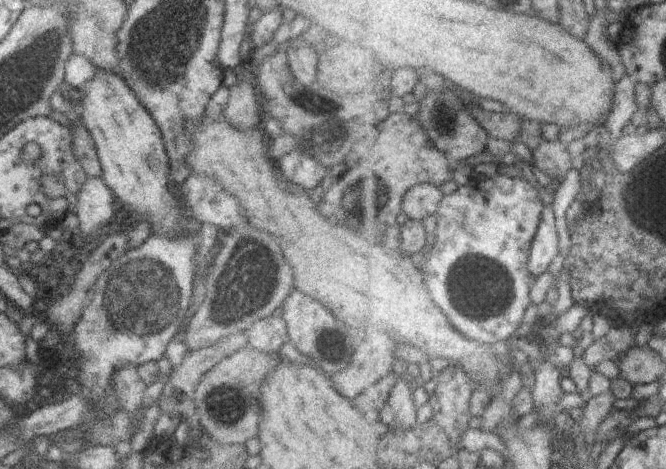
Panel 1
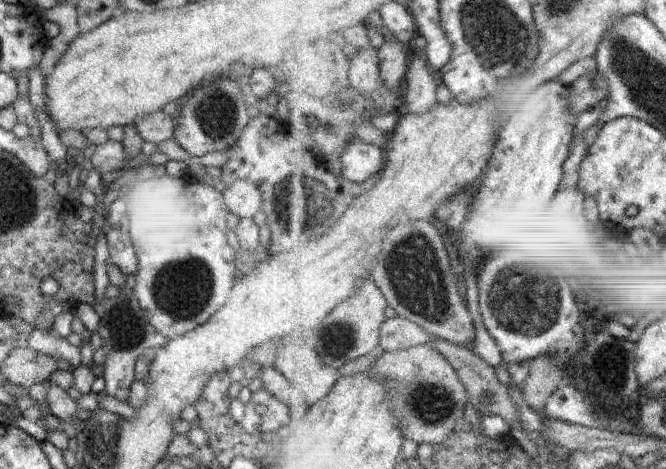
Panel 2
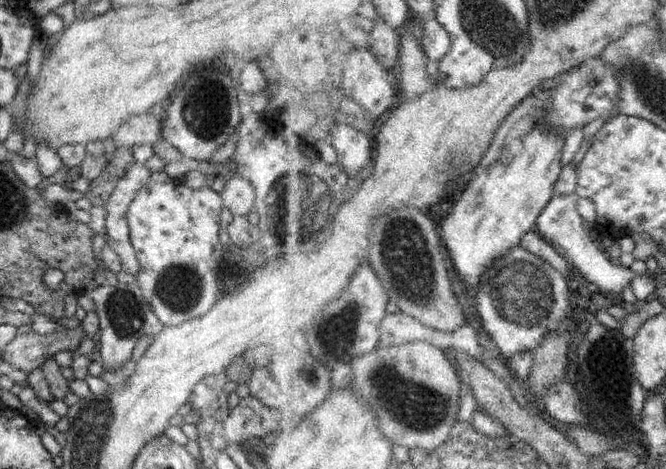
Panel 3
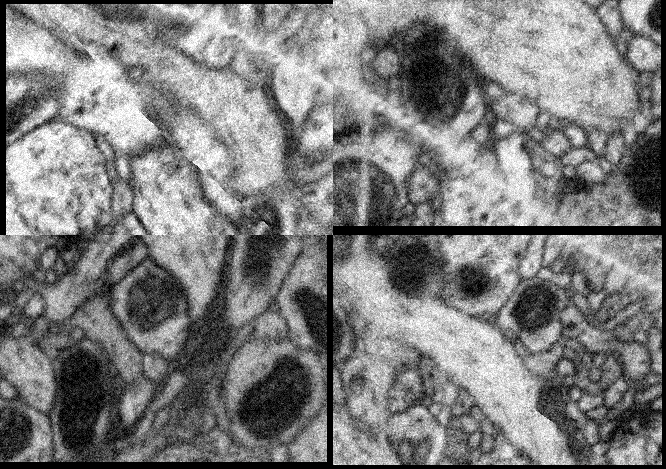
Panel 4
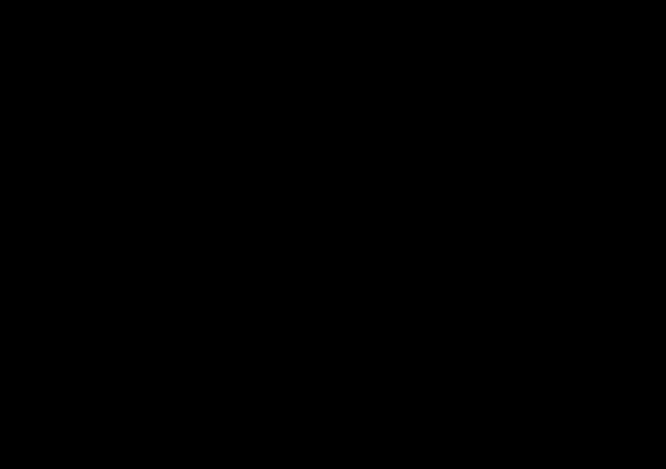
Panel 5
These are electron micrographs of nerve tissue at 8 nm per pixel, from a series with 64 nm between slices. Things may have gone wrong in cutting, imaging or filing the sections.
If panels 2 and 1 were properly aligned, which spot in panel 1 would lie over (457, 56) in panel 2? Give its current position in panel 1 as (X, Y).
(208, 56)

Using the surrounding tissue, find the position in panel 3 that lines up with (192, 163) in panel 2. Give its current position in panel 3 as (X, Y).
(187, 166)

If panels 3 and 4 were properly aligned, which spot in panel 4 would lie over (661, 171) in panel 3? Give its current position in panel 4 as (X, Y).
(25, 179)

